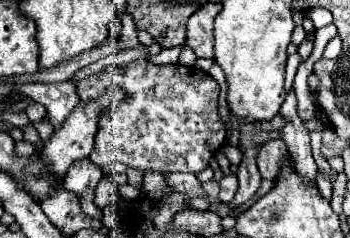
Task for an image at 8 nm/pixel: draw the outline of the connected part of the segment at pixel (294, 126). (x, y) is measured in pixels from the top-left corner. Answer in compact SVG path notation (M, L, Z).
M291 88L291 92L285 98L285 104L281 106L279 114L287 120L287 124L283 124L283 128L279 130L281 140L285 140L297 170L305 176L315 180L317 176L317 164L311 156L311 146L309 146L309 130L305 128L305 122L299 118L297 114L297 98L295 92Z

